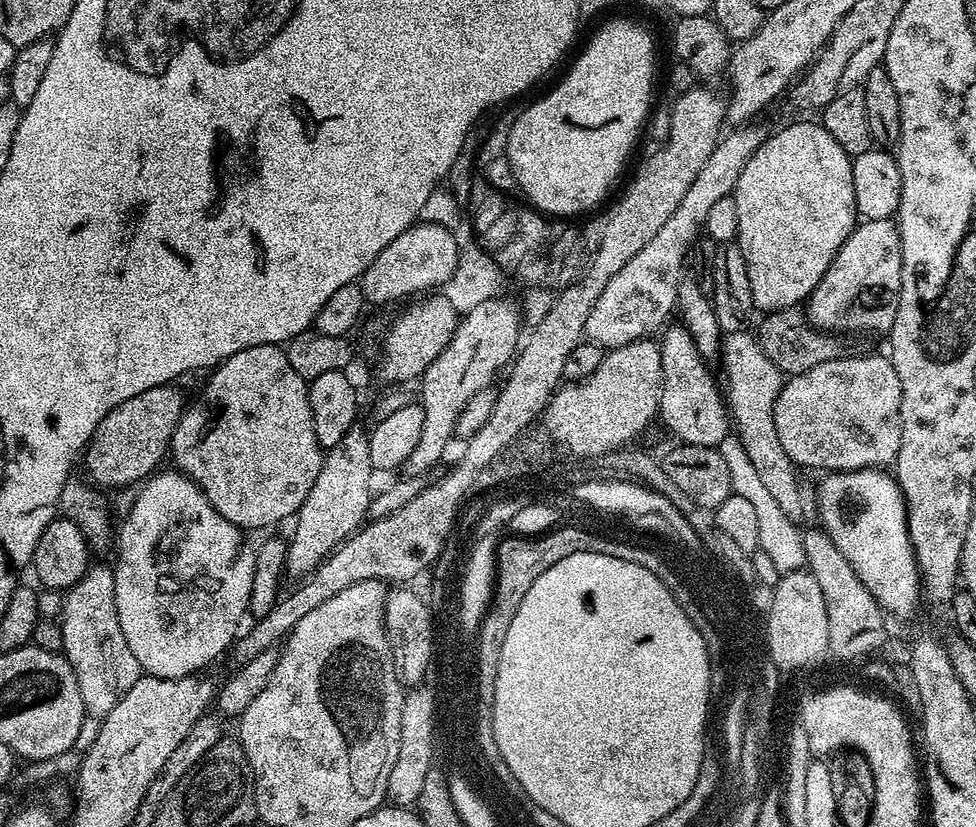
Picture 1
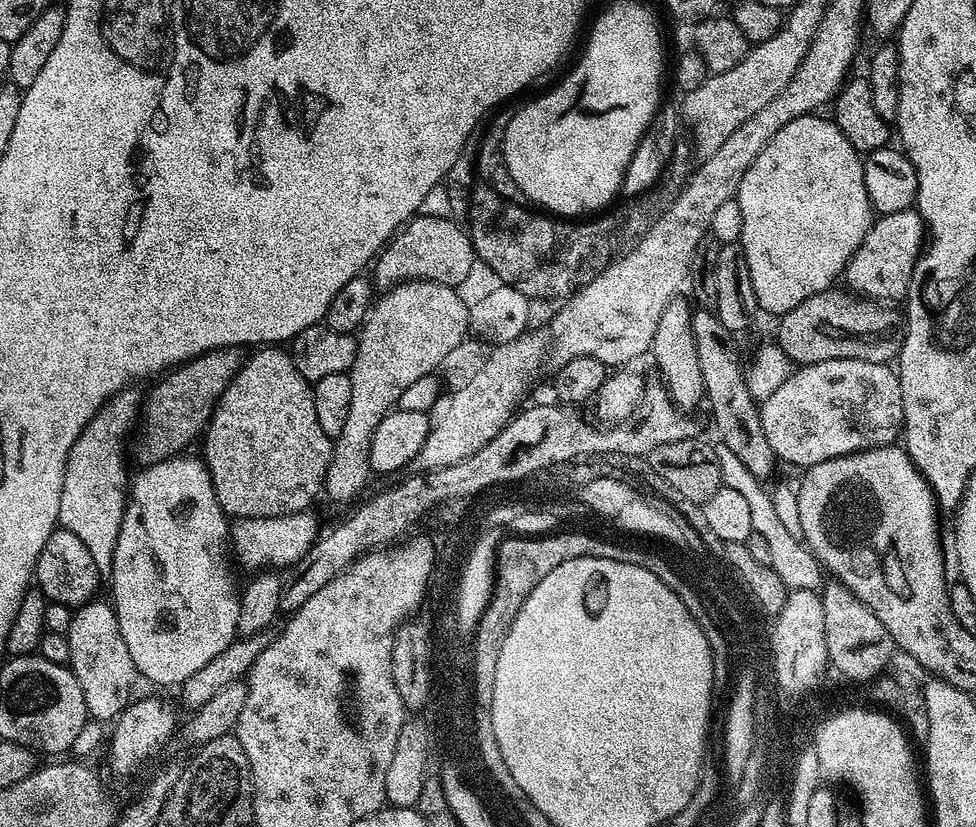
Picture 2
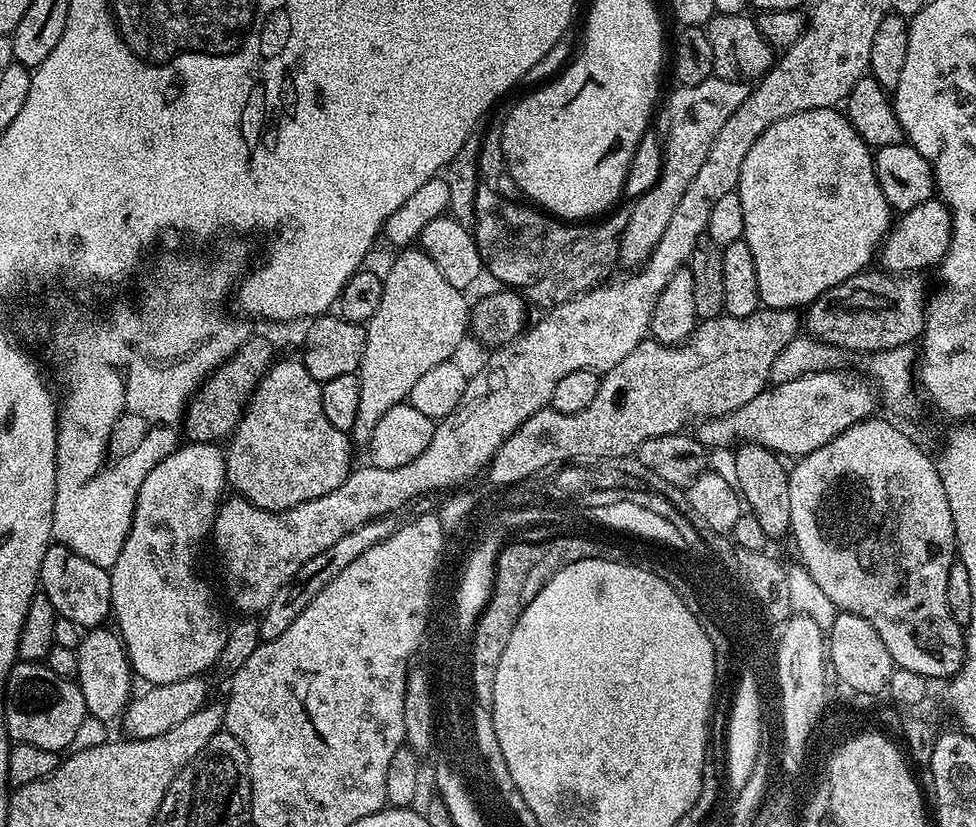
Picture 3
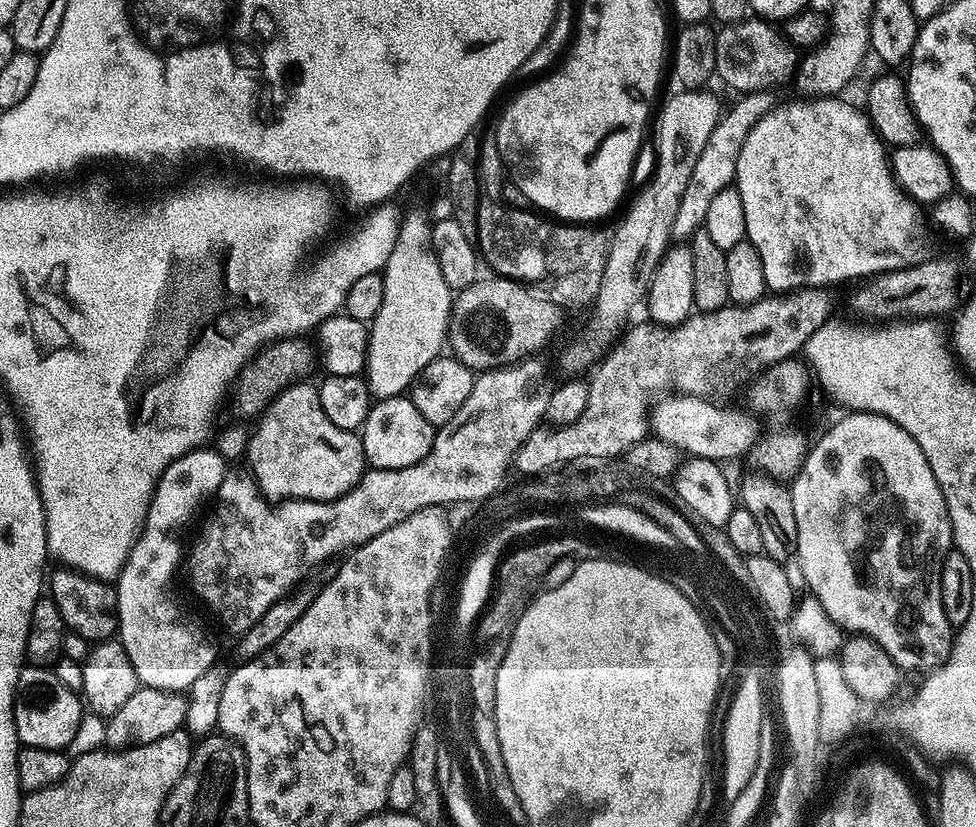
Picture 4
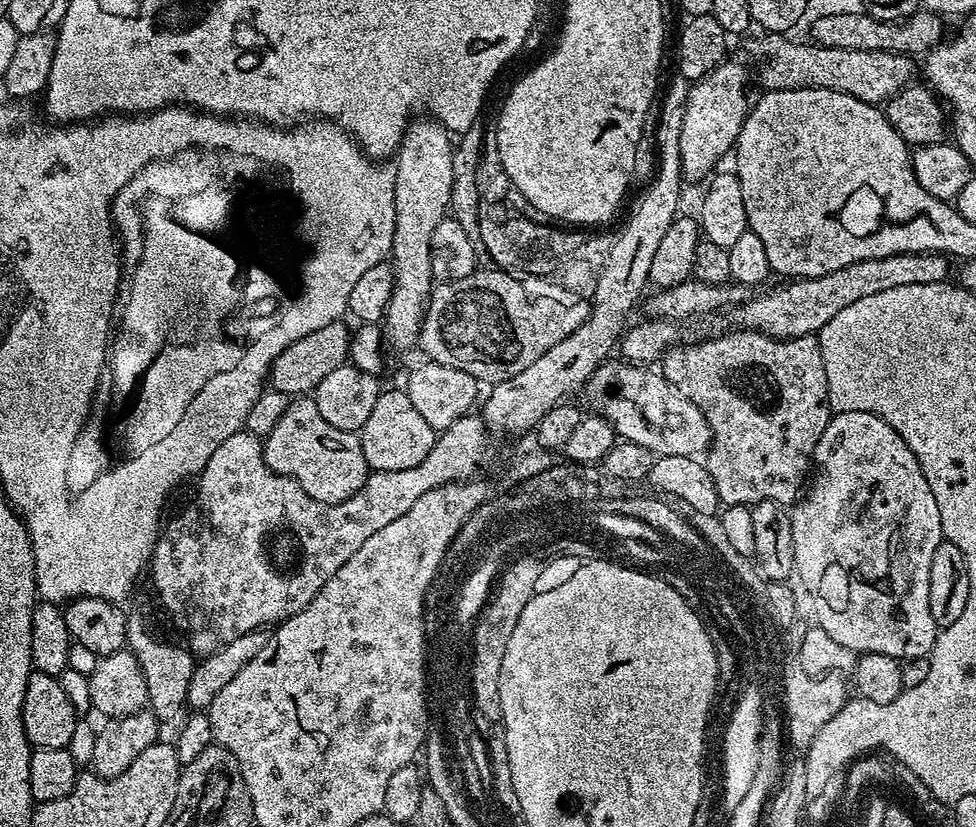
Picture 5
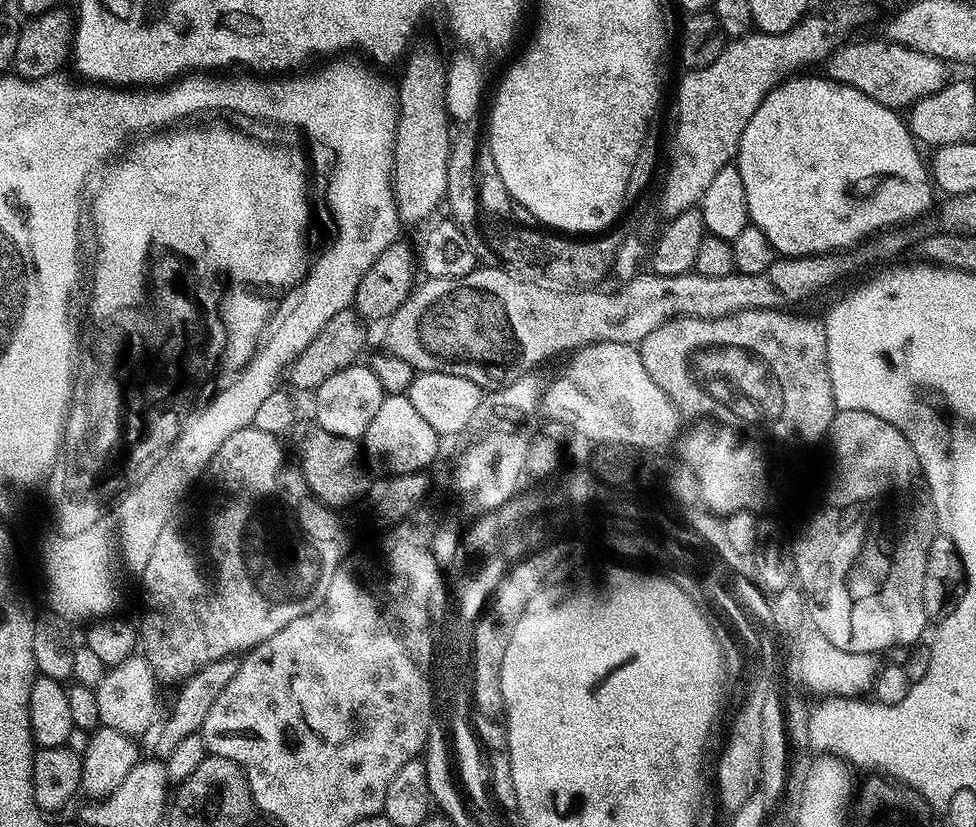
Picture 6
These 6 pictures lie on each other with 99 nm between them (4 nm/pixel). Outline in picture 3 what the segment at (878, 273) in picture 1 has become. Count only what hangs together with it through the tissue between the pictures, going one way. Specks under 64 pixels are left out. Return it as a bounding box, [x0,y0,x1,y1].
[878,198,952,274]

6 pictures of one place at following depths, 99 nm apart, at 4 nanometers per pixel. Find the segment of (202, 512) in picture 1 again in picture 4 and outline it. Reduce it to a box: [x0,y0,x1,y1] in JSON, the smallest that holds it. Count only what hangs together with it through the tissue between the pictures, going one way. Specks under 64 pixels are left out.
[115,446,226,693]

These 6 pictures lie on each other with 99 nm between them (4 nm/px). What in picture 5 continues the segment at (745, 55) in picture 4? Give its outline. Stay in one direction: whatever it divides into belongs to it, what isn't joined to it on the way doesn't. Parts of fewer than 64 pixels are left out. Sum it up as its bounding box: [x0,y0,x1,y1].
[748,32,913,105]

